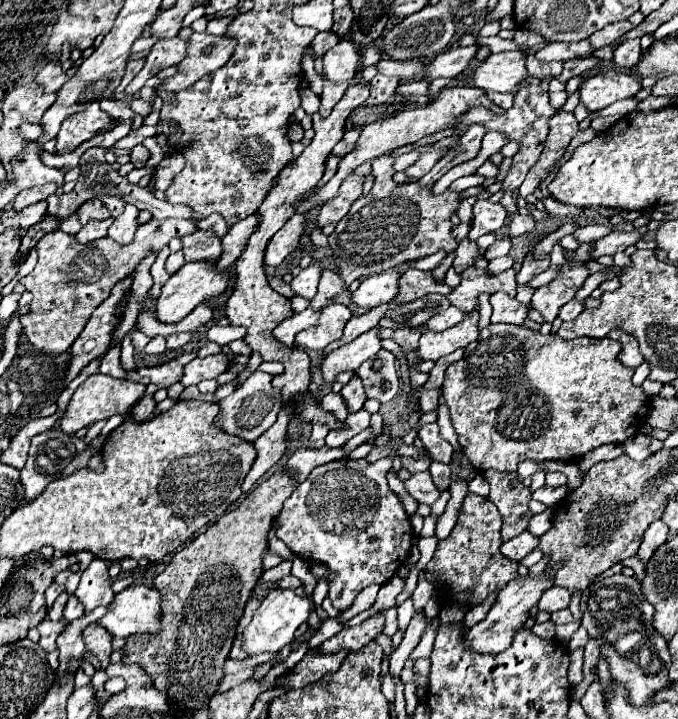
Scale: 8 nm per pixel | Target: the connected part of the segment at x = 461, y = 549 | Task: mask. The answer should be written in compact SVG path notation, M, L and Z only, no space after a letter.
M467 493L451 535L439 541L433 559L425 567L439 579L437 593L441 605L447 605L449 601L467 603L467 607L481 605L491 593L499 593L511 579L519 575L517 573L519 563L507 559L499 551L503 543L499 529L501 529L501 515L491 505L491 501L475 493Z

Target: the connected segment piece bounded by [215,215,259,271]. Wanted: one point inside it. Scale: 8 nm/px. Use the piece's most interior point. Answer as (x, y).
(233, 243)

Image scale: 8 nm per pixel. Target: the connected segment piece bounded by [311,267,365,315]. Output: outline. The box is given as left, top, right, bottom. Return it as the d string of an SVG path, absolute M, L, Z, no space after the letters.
M323 267L321 281L319 281L319 291L317 291L317 295L313 297L311 303L315 303L315 307L319 309L319 307L323 307L323 305L327 303L327 299L329 299L331 295L335 297L337 303L345 303L347 307L351 307L351 309L353 309L353 315L361 315L361 313L365 313L365 309L357 309L357 307L353 307L353 305L349 303L349 295L351 295L351 291L349 291L349 289L343 289L343 283L341 283L339 275L337 275L335 271Z

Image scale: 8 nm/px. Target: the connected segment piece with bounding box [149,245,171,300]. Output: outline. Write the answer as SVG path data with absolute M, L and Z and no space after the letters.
M168 245L163 247L163 249L161 249L161 251L157 253L158 255L156 261L150 269L150 273L153 277L154 284L151 290L149 290L149 294L151 295L151 298L153 298L153 300L156 300L157 297L159 297L161 293L161 287L167 282L167 280L171 276L167 273L165 269L165 262L170 253L171 251Z

